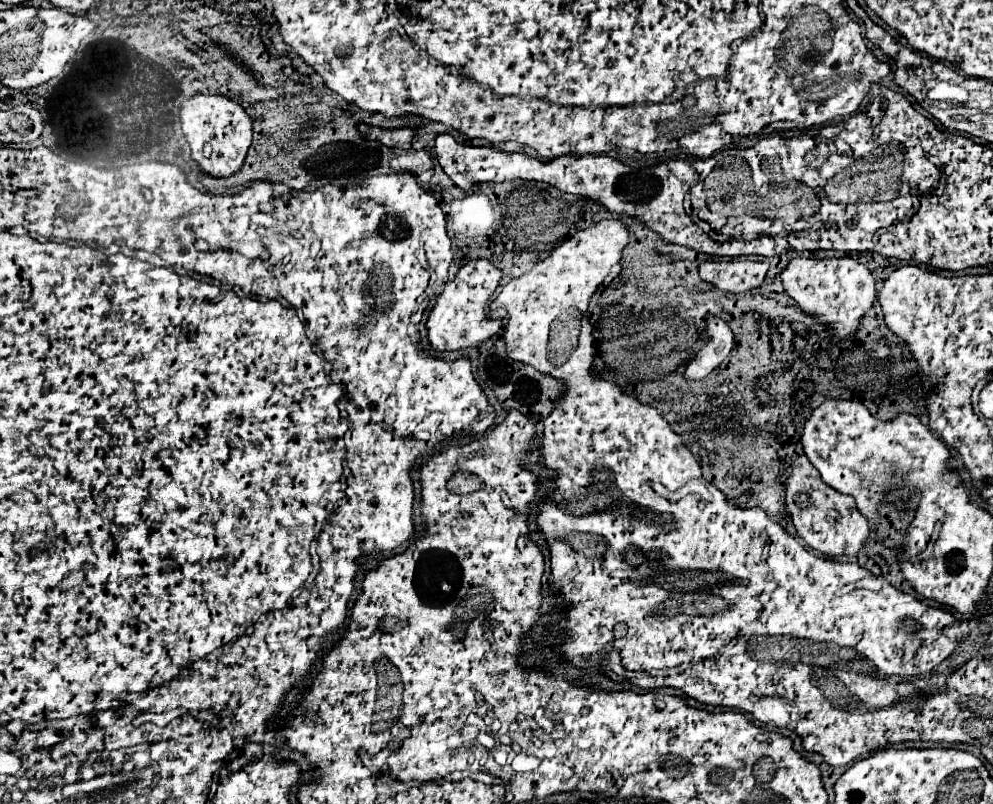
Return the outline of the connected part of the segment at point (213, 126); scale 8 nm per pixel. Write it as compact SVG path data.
M195 95L181 107L183 133L191 147L191 157L203 175L231 177L243 167L247 149L251 145L251 117L235 101L221 95Z

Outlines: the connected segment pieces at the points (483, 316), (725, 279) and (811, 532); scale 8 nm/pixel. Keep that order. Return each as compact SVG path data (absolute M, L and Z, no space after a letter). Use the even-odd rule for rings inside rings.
M487 259L469 261L459 269L455 279L447 283L443 293L437 297L435 307L427 319L427 339L433 351L457 351L477 347L479 343L491 339L501 329L501 321L487 319L487 307L491 295L499 285L501 275L503 273Z
M751 259L705 261L699 265L699 277L721 291L739 295L757 289L765 279L767 269L769 269L767 261Z
M801 455L793 463L793 471L787 479L787 511L793 519L797 535L815 551L825 553L827 557L853 557L861 551L867 541L869 523L859 513L855 499L831 489L819 477L819 471L811 461Z

